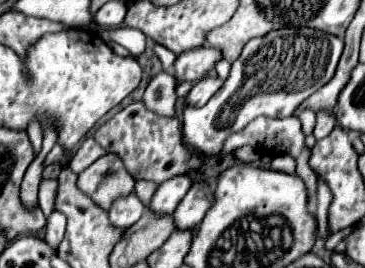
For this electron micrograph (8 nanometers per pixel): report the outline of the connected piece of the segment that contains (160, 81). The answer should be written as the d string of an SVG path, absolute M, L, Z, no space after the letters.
M167 72L155 74L143 94L143 104L159 116L175 118L177 116L177 110L175 110L177 96L173 88L173 76Z

